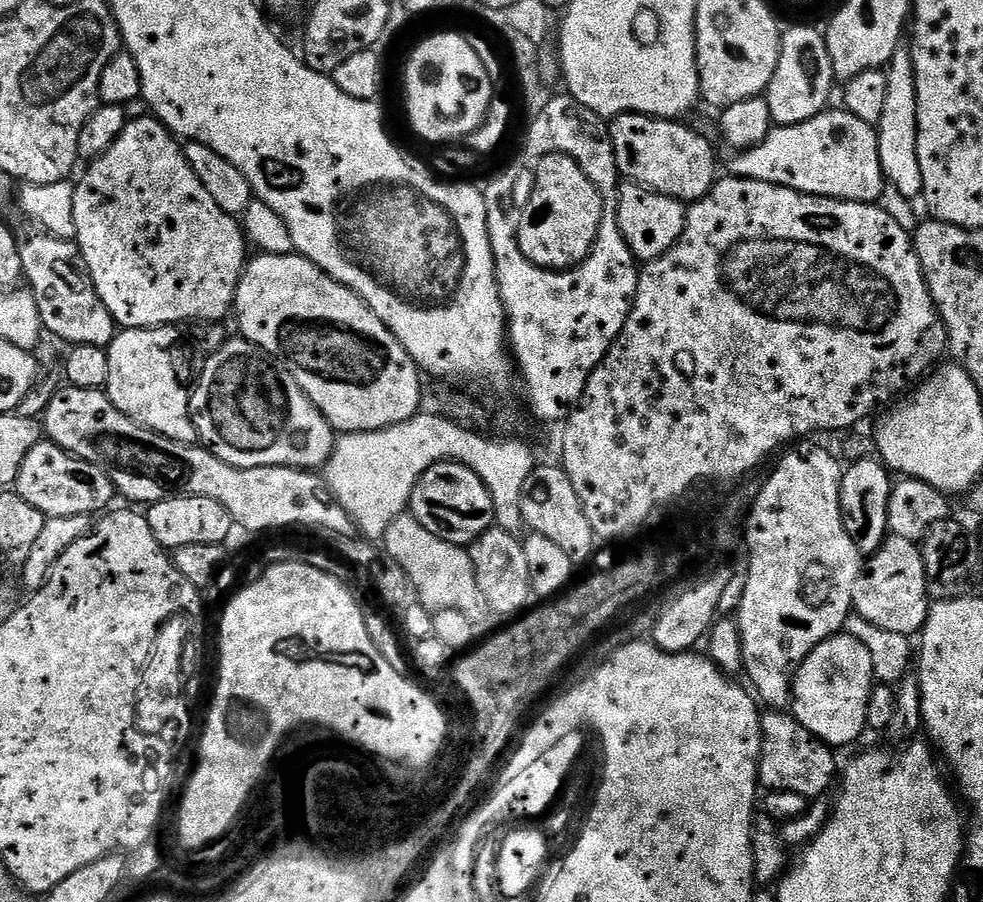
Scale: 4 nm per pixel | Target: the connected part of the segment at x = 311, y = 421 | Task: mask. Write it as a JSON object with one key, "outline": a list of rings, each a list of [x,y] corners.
{"outline":[[[243,338],[228,339],[205,360],[208,361],[200,372],[200,381],[190,392],[190,411],[197,437],[215,456],[235,468],[274,466],[320,470],[327,465],[338,439],[337,433],[300,389],[288,368],[279,364],[270,353],[263,352],[257,344]]]}

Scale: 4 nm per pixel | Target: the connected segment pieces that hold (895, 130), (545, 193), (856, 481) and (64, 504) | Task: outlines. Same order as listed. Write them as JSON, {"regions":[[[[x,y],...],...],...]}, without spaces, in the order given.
{"regions":[[[[897,50],[892,55],[892,63],[887,65],[886,75],[886,103],[876,128],[878,154],[885,181],[896,188],[898,194],[915,201],[923,193],[924,187],[922,166],[918,166],[918,90],[911,51]]],[[[545,153],[533,168],[532,190],[517,221],[519,249],[528,261],[540,268],[567,271],[592,251],[604,216],[603,191],[590,182],[576,160],[564,153]]],[[[856,458],[843,469],[840,477],[840,509],[842,522],[854,538],[861,554],[871,554],[883,546],[888,531],[888,507],[894,483],[887,464],[876,458]]],[[[47,438],[41,439],[26,454],[26,458],[22,458],[22,468],[18,470],[14,491],[49,520],[74,518],[74,514],[95,517],[103,513],[109,507],[107,504],[111,502],[112,496],[117,495],[116,487],[104,469],[72,456]]]]}

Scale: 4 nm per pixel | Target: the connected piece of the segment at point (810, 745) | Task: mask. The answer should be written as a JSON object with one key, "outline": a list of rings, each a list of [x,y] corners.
{"outline":[[[784,710],[765,711],[760,717],[760,733],[762,750],[758,780],[763,787],[765,784],[765,789],[774,792],[794,790],[794,794],[820,798],[831,784],[833,787],[838,776],[837,753],[817,736],[810,734],[810,730],[806,730],[806,726],[802,726],[795,716]]]}

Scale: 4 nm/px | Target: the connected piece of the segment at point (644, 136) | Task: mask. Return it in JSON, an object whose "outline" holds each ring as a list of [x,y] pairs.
{"outline":[[[625,114],[611,121],[610,131],[616,165],[625,181],[653,188],[681,202],[695,202],[701,200],[718,179],[711,142],[687,128],[684,122]]]}

